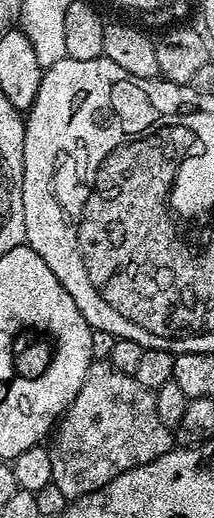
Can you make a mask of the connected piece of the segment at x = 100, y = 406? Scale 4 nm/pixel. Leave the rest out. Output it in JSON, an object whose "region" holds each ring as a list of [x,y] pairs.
{"region":[[[108,362],[91,363],[88,374],[80,386],[80,394],[62,413],[62,419],[53,433],[50,457],[52,458],[52,484],[73,502],[79,496],[87,496],[100,490],[112,478],[132,470],[136,466],[144,466],[175,447],[176,440],[172,429],[160,422],[160,414],[156,414],[156,398],[134,376],[116,370]]]}

